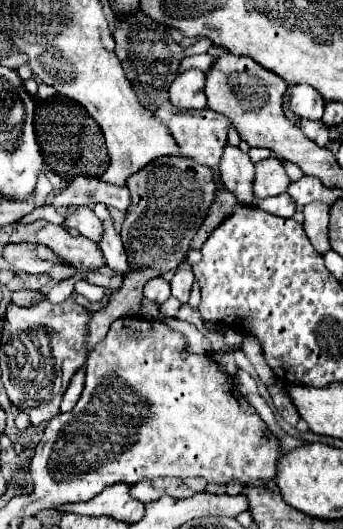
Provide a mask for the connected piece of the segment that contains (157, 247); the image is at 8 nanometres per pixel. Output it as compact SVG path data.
M165 156L165 158L153 160L149 166L137 170L137 174L131 174L127 178L127 188L131 192L131 206L129 206L125 222L123 222L121 238L123 238L123 246L125 246L127 256L129 256L129 264L137 266L137 268L129 268L129 274L123 278L121 288L109 296L109 302L101 310L91 312L91 320L87 326L87 350L97 346L105 338L113 320L141 312L143 284L147 280L177 268L181 258L187 254L189 244L191 244L195 232L199 230L205 214L209 212L209 206L211 206L211 202L215 198L215 190L217 190L215 182L213 182L213 172L207 166L195 164L193 160L189 160L185 156Z

